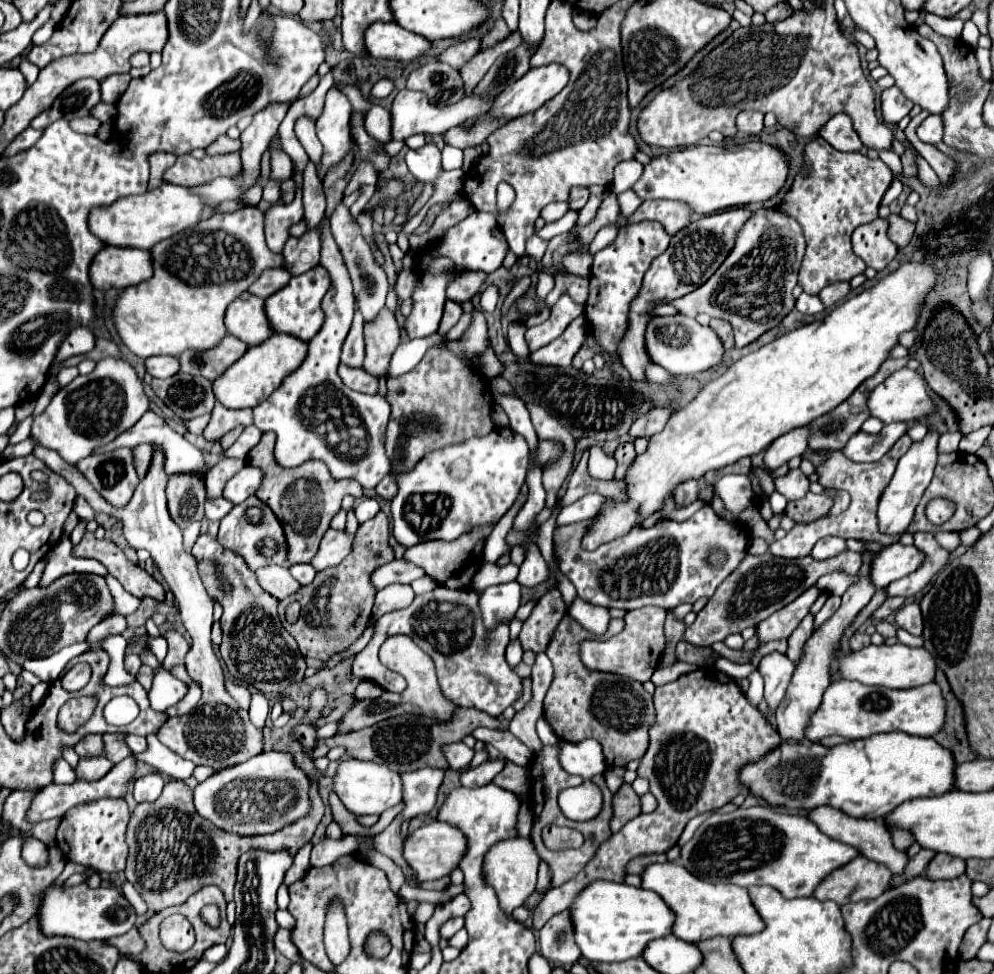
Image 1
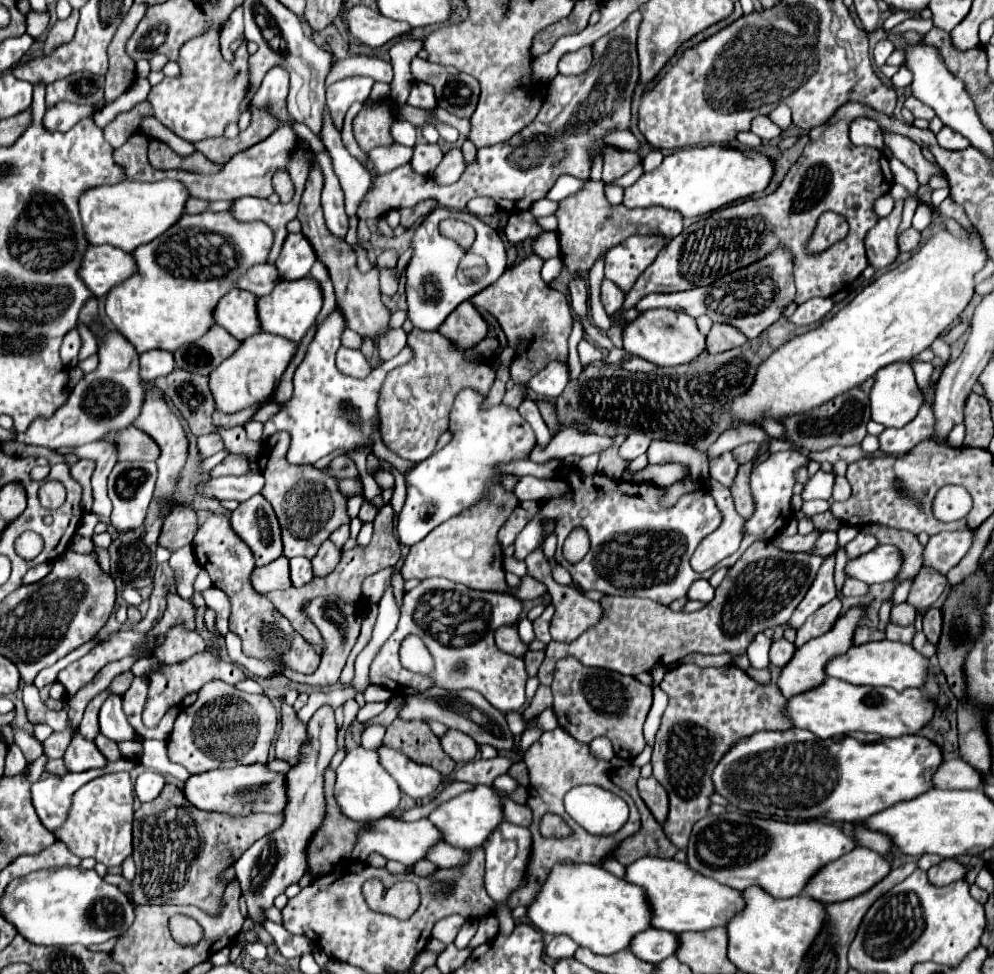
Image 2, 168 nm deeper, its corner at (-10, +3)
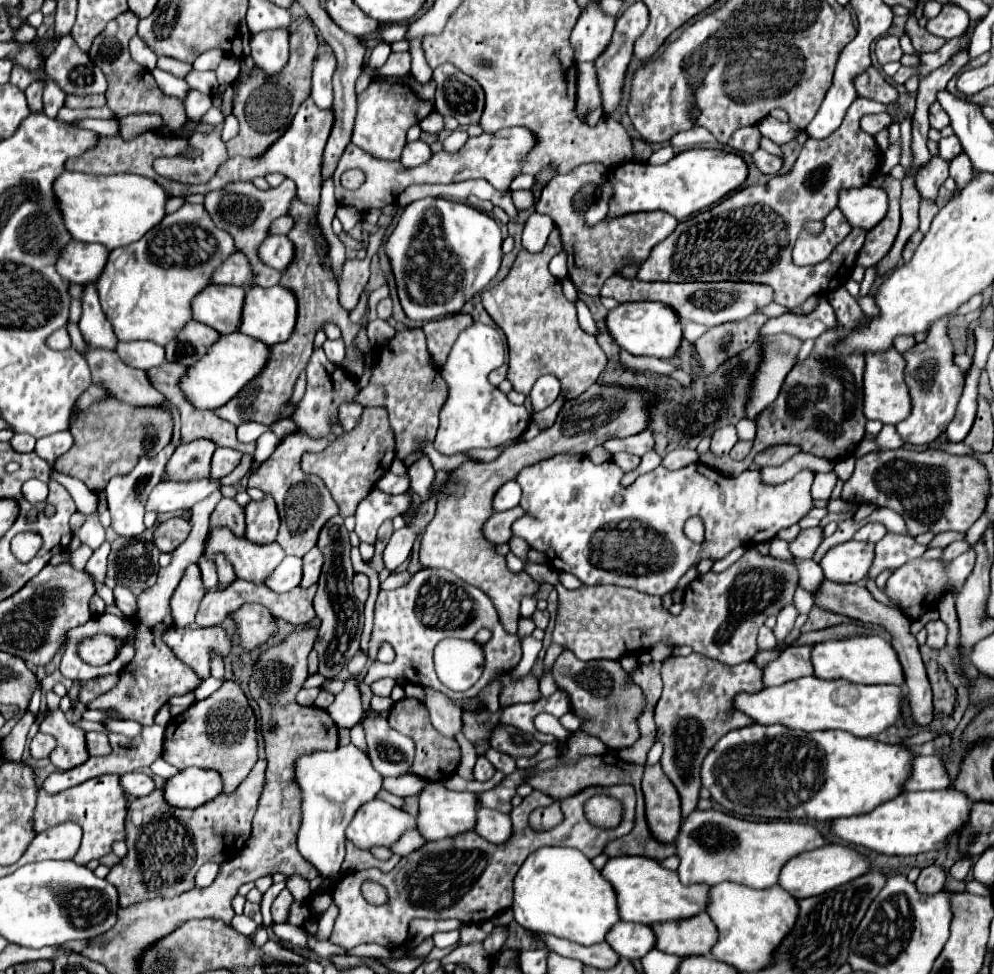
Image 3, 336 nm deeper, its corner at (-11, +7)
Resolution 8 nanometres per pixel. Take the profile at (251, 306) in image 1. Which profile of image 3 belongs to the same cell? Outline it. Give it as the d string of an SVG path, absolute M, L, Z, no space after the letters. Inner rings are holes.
M209 285L195 297L193 313L195 321L201 321L221 335L239 331L243 313L245 289L233 285Z

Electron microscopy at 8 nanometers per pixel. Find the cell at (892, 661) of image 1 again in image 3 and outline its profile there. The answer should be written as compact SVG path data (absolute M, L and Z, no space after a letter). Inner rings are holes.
M851 637L841 641L823 641L813 647L811 653L815 677L821 679L847 679L851 683L893 683L903 685L905 675L899 657L889 641L883 637Z

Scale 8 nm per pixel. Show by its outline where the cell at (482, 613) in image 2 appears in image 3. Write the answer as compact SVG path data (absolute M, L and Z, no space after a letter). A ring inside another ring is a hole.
M421 569L413 575L413 579L395 591L379 591L377 603L375 603L375 627L369 641L369 659L373 661L363 677L363 683L371 685L377 679L391 677L401 679L405 677L413 685L429 687L435 691L441 691L445 695L451 695L449 691L435 675L433 667L433 649L441 639L473 639L477 631L489 629L491 639L483 647L485 651L485 671L481 679L467 691L457 693L453 697L473 697L477 695L489 681L493 681L499 673L513 669L521 661L521 643L517 635L505 633L505 629L499 625L497 609L493 601L477 587L467 585L463 579L455 577L453 573L445 569ZM389 641L395 649L395 661L393 663L379 663L377 661L377 649L379 643Z

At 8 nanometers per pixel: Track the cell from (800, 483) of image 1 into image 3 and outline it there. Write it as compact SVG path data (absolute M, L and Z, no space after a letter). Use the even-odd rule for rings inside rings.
M833 471L815 473L815 481L813 481L813 487L811 487L813 499L829 499L835 483L837 483L837 475Z

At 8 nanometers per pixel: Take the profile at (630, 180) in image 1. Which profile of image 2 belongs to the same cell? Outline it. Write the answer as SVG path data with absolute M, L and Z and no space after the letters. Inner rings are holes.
M658 149L650 151L650 153L644 157L644 161L642 161L642 165L644 165L644 171L652 171L652 169L656 169L656 167L662 163L662 159L664 159L662 151L658 151Z

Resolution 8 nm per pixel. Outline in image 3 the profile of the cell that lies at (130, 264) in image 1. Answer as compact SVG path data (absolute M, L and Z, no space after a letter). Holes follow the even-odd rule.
M71 241L67 249L59 255L59 275L69 283L95 285L109 261L109 251L101 243L81 243Z

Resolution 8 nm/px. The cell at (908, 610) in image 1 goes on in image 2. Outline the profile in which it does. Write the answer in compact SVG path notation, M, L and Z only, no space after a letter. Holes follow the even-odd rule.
M930 607L928 611L924 611L924 633L934 645L938 643L938 637L942 633L942 613L938 607Z

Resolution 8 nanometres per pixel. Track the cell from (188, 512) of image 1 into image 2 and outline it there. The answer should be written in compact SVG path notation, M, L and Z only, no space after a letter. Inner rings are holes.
M176 507L166 519L160 533L158 543L168 551L176 551L184 545L190 545L194 533L198 529L198 519L194 509L190 507Z

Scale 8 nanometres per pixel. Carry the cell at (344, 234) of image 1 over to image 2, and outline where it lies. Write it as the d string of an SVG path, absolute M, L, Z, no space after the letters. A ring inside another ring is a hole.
M328 109L322 123L322 143L334 161L334 173L338 173L340 185L346 193L346 213L356 215L356 209L370 187L370 173L366 173L366 169L346 151L340 139L340 131L334 129L334 123L330 121Z

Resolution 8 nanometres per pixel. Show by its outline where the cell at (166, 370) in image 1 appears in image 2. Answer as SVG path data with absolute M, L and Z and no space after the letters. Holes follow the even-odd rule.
M146 351L140 355L140 377L154 381L154 377L168 375L174 369L174 357L170 351Z

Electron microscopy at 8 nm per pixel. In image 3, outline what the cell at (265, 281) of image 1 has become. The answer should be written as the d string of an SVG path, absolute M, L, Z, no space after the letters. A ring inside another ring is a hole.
M235 253L231 261L225 261L219 267L219 273L215 273L213 281L223 283L223 285L237 285L237 287L251 289L255 285L255 275L247 257L243 253Z

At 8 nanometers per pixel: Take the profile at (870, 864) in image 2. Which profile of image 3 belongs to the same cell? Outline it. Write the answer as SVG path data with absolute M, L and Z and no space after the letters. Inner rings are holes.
M825 845L823 849L803 853L803 855L795 857L795 861L789 861L787 867L783 867L779 885L783 889L787 889L789 893L793 893L797 899L815 897L815 895L827 893L839 885L845 885L845 883L861 877L863 873L869 873L869 869L871 869L871 863L863 853L859 853L847 845Z

